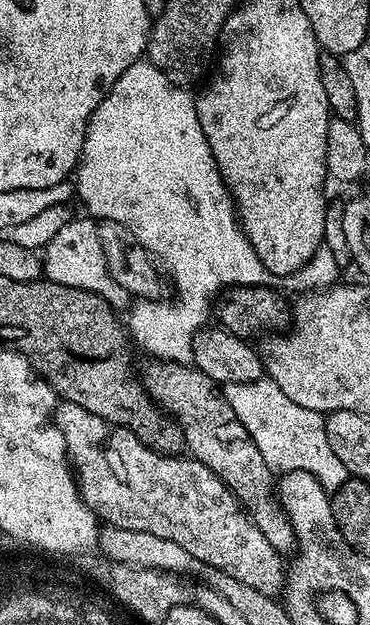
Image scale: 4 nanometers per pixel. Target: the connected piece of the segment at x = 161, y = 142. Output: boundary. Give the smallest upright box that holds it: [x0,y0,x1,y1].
[75,58,267,366]

